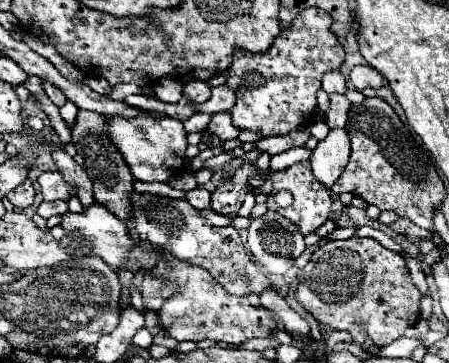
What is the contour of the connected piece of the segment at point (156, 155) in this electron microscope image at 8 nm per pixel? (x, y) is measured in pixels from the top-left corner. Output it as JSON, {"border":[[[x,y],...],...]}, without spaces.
{"border":[[[148,114],[132,120],[108,118],[106,134],[110,134],[110,140],[118,146],[118,150],[122,150],[122,156],[126,158],[132,176],[140,182],[166,182],[170,180],[170,176],[174,176],[186,166],[186,130],[182,130],[182,122],[176,118],[156,120]]]}

